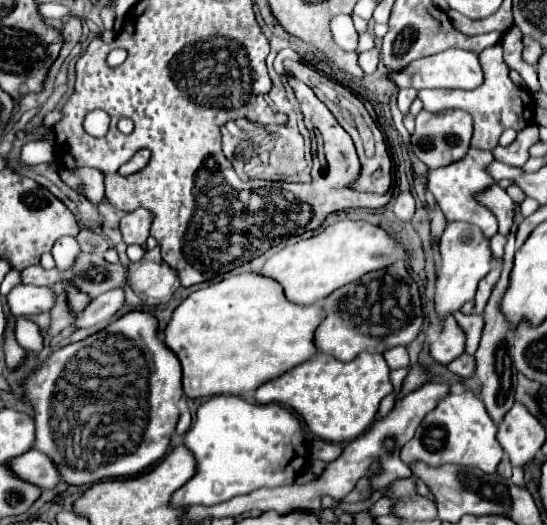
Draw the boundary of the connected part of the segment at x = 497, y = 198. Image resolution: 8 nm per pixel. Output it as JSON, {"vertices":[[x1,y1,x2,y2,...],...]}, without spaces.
{"vertices":[[497,184,491,186,487,192,479,194,477,200,487,206,499,220,499,232,503,236,509,236,511,226,515,222,515,204,513,200,507,196,507,192,503,188,499,188]]}

